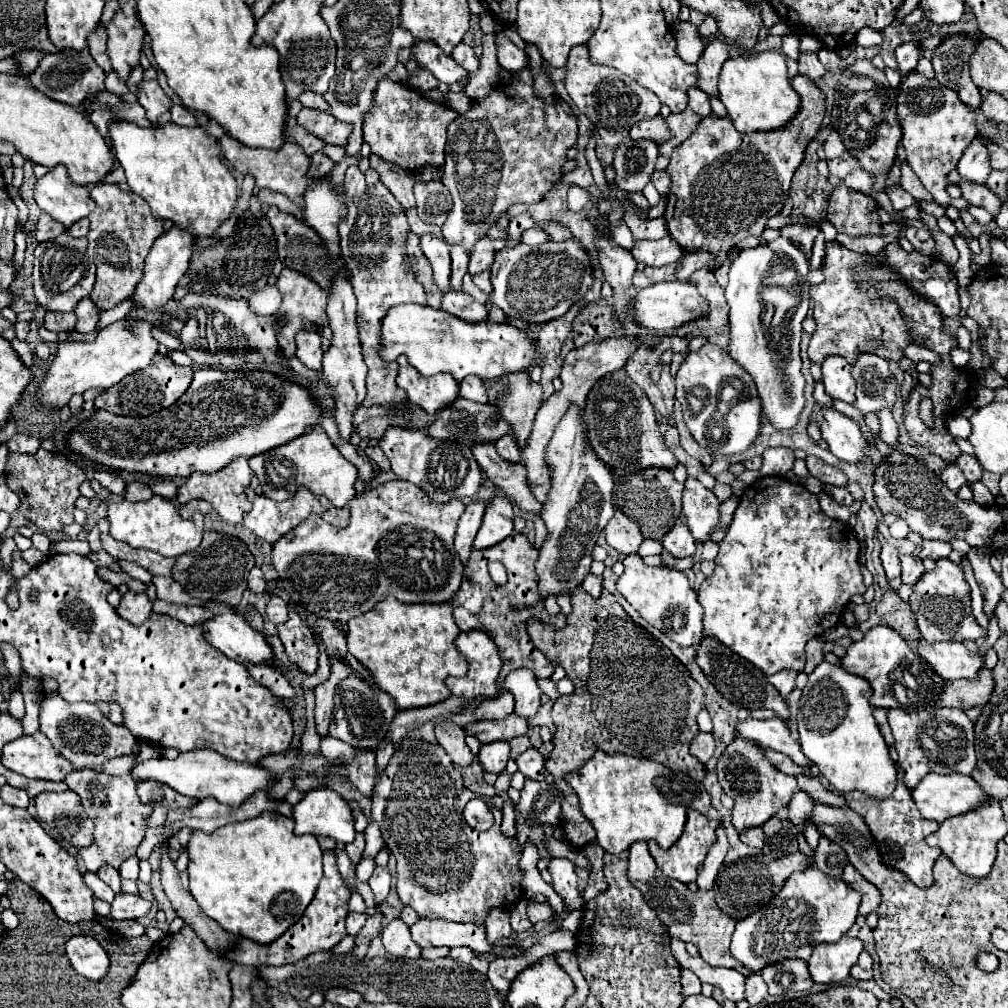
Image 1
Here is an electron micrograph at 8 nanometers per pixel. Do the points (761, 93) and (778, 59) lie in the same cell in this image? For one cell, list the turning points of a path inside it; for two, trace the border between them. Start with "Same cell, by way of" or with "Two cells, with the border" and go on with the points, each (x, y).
Same cell, by way of (756, 71)

